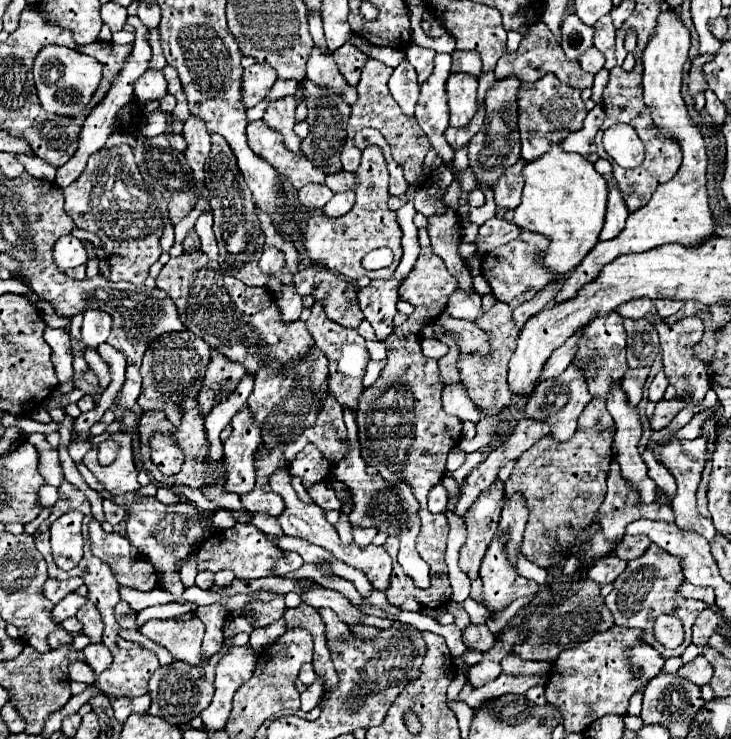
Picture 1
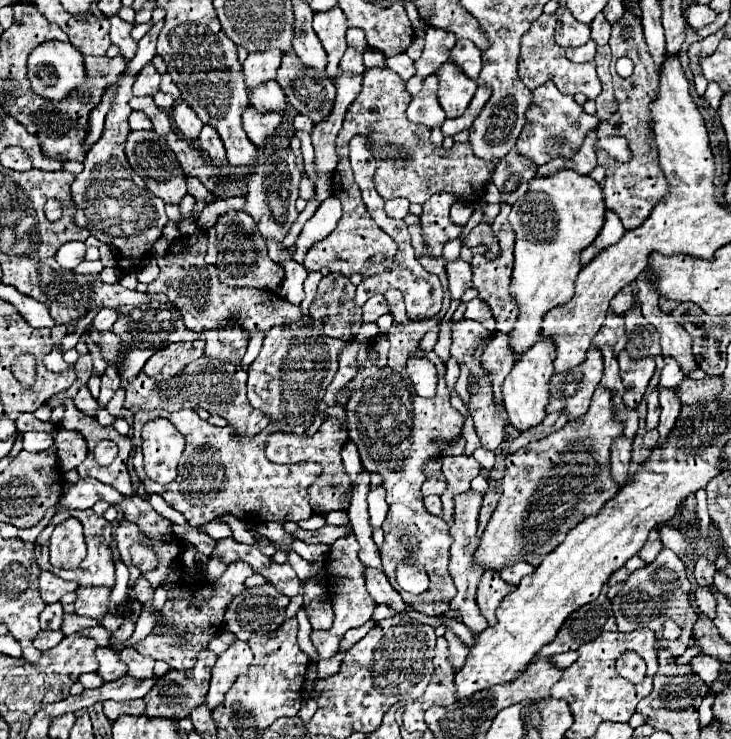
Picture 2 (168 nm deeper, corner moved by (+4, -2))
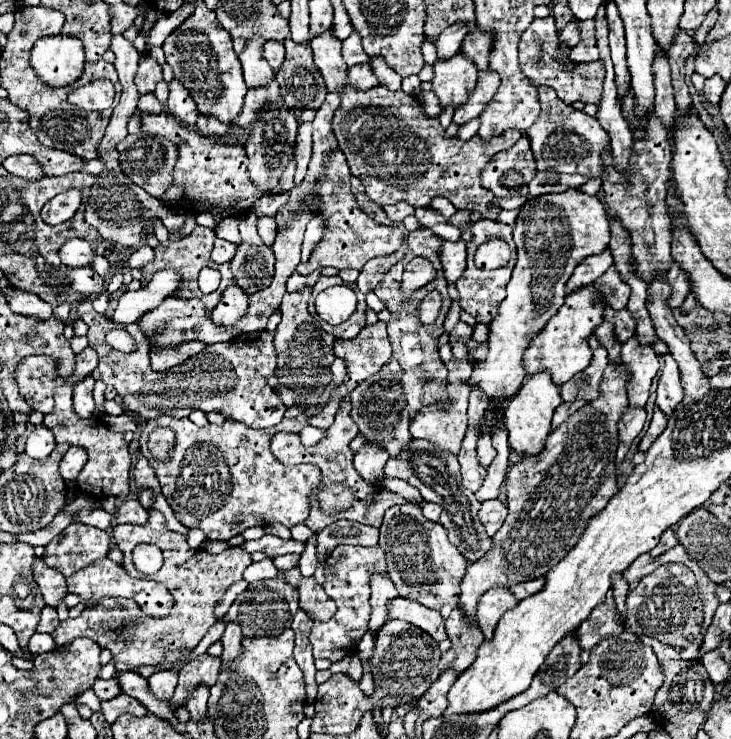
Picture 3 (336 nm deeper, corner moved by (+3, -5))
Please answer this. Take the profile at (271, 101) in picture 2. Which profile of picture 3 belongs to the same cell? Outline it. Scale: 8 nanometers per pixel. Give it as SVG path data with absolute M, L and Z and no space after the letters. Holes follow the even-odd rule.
M251 37L245 41L243 53L239 53L239 61L241 61L243 73L245 73L245 83L249 87L267 83L269 79L275 77L275 71L263 59L263 45L265 45L263 37Z

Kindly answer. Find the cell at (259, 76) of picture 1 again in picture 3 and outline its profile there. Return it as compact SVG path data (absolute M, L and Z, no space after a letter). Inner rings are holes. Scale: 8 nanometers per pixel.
M269 39L265 43L265 51L263 51L267 63L277 71L285 59L285 47L283 47L283 41L275 41L275 39Z

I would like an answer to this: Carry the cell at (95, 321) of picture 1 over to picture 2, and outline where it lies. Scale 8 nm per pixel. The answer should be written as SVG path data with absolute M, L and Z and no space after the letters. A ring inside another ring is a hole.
M102 308L102 310L96 314L96 318L94 318L94 322L92 322L92 328L94 328L94 330L110 330L112 324L116 322L116 318L118 318L118 314L116 314L112 308Z

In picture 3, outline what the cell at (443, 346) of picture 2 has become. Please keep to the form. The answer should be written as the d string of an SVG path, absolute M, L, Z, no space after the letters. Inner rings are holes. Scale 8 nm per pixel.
M451 301L451 309L449 309L447 317L445 317L445 331L447 331L447 333L451 333L453 327L459 323L459 315L461 315L459 303L457 303L457 301Z

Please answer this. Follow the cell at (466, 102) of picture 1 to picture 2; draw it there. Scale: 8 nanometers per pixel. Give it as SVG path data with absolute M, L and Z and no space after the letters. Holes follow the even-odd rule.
M452 62L442 64L438 76L440 76L438 100L446 112L446 118L462 116L470 100L474 98L474 92L478 88L476 82L468 80L468 76L464 76L464 72L460 72L460 68L456 68Z

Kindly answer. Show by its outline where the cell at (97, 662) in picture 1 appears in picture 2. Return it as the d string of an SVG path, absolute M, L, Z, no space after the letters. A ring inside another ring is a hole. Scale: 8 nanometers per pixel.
M96 648L96 660L98 660L98 676L106 682L122 678L124 672L124 664L120 664L120 660L116 660L116 652L112 648Z

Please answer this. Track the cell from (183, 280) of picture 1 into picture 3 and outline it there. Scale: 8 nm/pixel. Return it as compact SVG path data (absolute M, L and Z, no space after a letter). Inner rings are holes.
M195 227L195 231L193 231L191 235L179 239L179 241L171 241L171 239L169 239L169 241L165 241L165 243L159 243L159 245L153 249L153 251L155 251L155 259L153 259L151 263L147 263L147 265L141 269L141 271L143 271L143 279L149 279L153 273L157 273L157 271L161 271L161 269L175 267L175 269L181 271L181 275L185 275L185 279L183 279L183 283L181 283L181 291L177 291L175 297L181 297L181 299L193 299L193 297L197 297L197 299L201 299L201 301L205 303L205 307L207 307L209 311L213 311L215 303L219 303L219 299L221 299L221 293L223 293L225 287L233 281L229 263L215 265L215 263L211 261L211 247L213 247L213 241L215 241L215 231L213 231L213 229L209 229L209 227ZM207 265L209 265L209 267L215 267L215 269L221 273L221 285L219 285L217 291L213 291L213 293L209 293L209 295L203 295L203 293L199 291L199 287L197 287L197 275L199 275L199 271L201 271L203 267L207 267Z

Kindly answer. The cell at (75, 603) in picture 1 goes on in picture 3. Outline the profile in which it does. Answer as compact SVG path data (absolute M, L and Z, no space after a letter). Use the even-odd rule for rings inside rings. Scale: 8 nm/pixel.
M49 605L43 607L41 611L41 621L37 625L37 633L53 633L59 625L59 617L57 617L57 611Z

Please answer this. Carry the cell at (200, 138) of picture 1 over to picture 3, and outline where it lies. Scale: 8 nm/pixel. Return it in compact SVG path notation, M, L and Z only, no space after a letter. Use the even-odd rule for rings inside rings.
M173 79L169 85L169 99L167 99L167 109L171 115L175 115L181 123L185 123L187 127L195 127L199 111L197 105L193 101L193 97L189 95L189 91L177 81Z

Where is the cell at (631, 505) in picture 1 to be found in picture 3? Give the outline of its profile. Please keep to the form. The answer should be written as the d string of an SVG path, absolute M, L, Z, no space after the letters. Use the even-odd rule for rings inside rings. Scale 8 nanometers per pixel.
M627 407L625 415L619 419L619 447L617 447L617 463L621 463L629 451L633 439L641 433L645 423L645 407Z

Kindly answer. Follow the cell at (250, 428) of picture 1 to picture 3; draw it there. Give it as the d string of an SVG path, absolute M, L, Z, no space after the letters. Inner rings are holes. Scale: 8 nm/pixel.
M91 299L81 301L77 313L89 325L89 347L93 347L99 355L99 365L91 373L93 379L101 379L103 383L111 385L123 397L123 405L131 413L137 413L141 419L155 419L157 415L185 417L195 409L201 409L205 413L223 411L227 418L245 423L253 429L273 427L283 419L285 405L277 397L277 393L267 387L267 379L277 367L273 333L253 331L239 335L237 339L231 339L227 343L207 345L205 351L189 357L185 363L157 373L149 365L149 343L135 323L125 325L123 329L133 335L139 349L135 353L121 353L109 347L105 341L105 333L119 325L109 321L105 315L99 315L91 307Z

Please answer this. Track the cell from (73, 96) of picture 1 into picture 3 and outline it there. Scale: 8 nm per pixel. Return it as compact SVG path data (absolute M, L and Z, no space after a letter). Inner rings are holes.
M51 35L33 45L31 65L41 81L51 87L65 87L79 79L85 63L85 53L77 37Z

